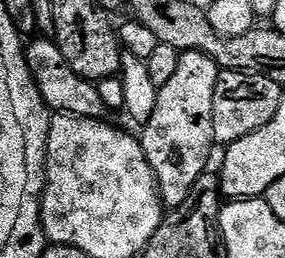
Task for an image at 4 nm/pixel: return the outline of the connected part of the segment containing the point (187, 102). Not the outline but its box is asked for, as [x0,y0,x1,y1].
[140,52,220,209]

